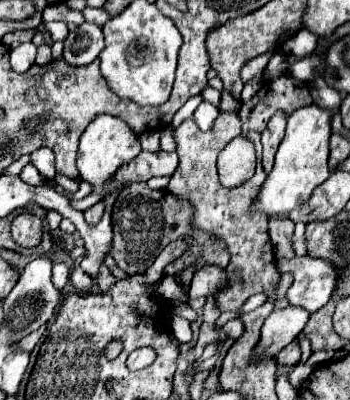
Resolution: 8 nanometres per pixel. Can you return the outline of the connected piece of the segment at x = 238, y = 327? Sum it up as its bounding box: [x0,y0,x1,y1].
[222,319,244,339]

